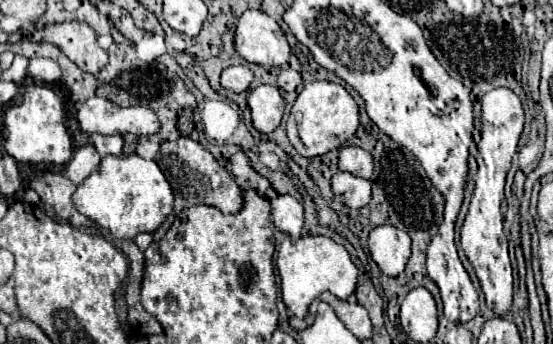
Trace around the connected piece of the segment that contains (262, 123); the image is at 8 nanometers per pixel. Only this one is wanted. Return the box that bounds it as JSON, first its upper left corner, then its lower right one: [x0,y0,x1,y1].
[248,85,286,133]

